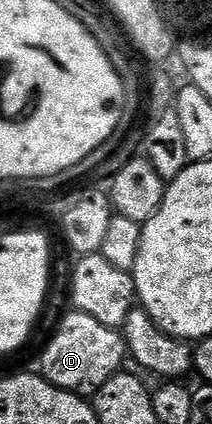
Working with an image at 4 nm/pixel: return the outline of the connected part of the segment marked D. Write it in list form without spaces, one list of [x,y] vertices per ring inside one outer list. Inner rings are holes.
[[[71,310],[69,314],[59,321],[54,336],[42,351],[40,374],[62,391],[93,397],[113,375],[123,370],[128,359],[126,341],[122,338],[121,330],[100,325],[100,321],[96,321],[96,317],[88,317],[88,313]]]

